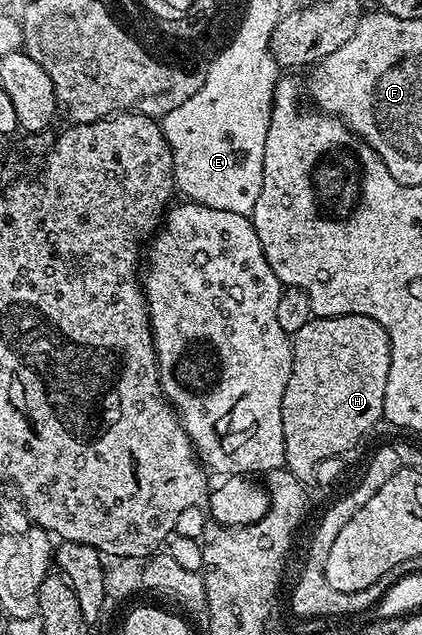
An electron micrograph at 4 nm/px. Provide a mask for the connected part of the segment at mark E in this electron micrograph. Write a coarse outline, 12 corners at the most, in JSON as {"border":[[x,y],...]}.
{"border":[[240,39],[162,126],[179,192],[251,216],[278,68]]}

